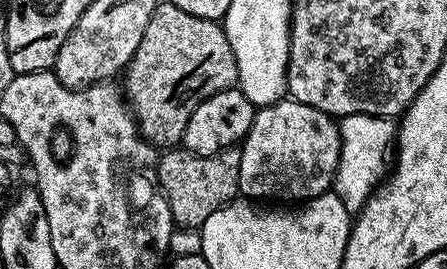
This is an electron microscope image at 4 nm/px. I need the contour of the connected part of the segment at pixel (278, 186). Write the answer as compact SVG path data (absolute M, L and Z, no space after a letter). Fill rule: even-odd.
M280 100L271 106L258 107L253 124L241 143L239 194L247 200L276 198L279 204L302 204L308 198L326 194L332 189L341 146L336 119L317 108L309 108L309 104Z

